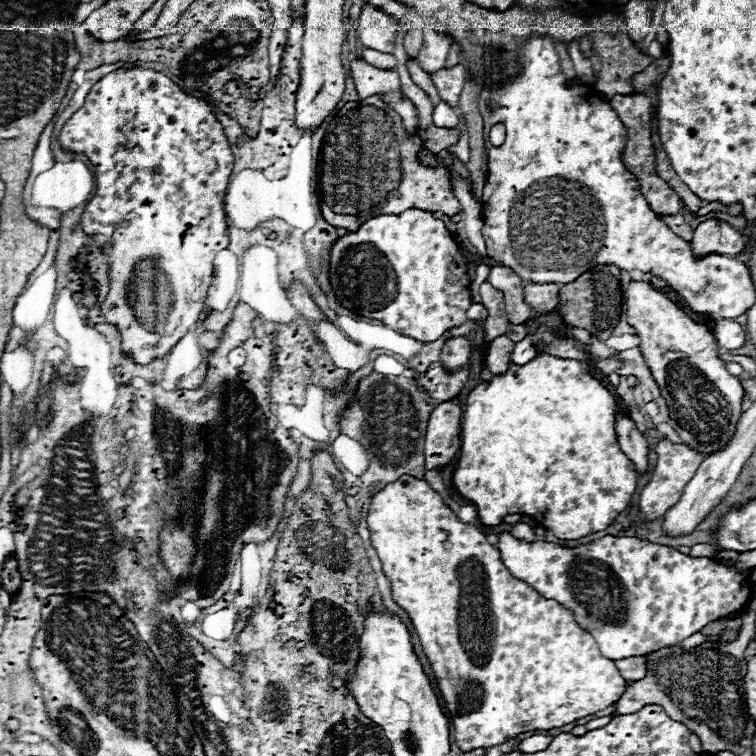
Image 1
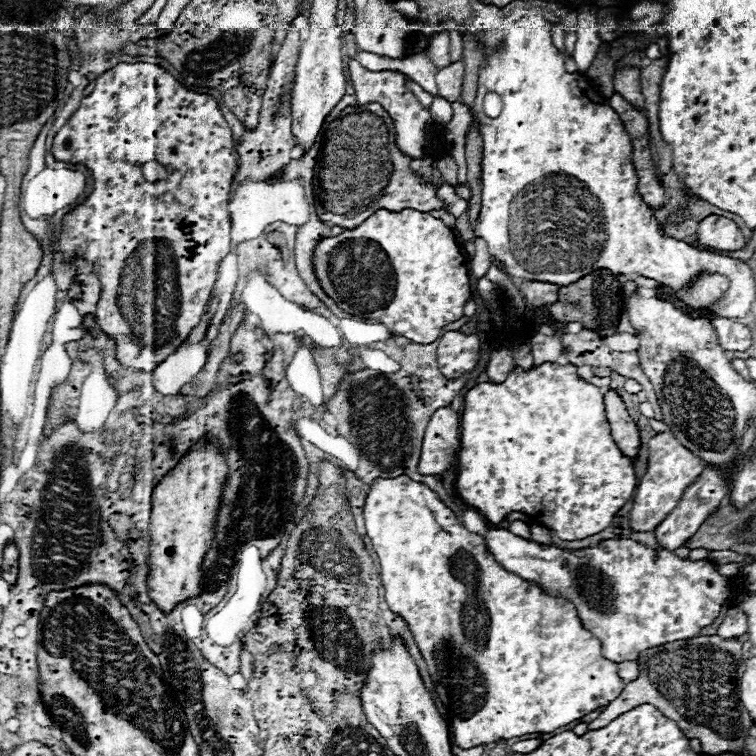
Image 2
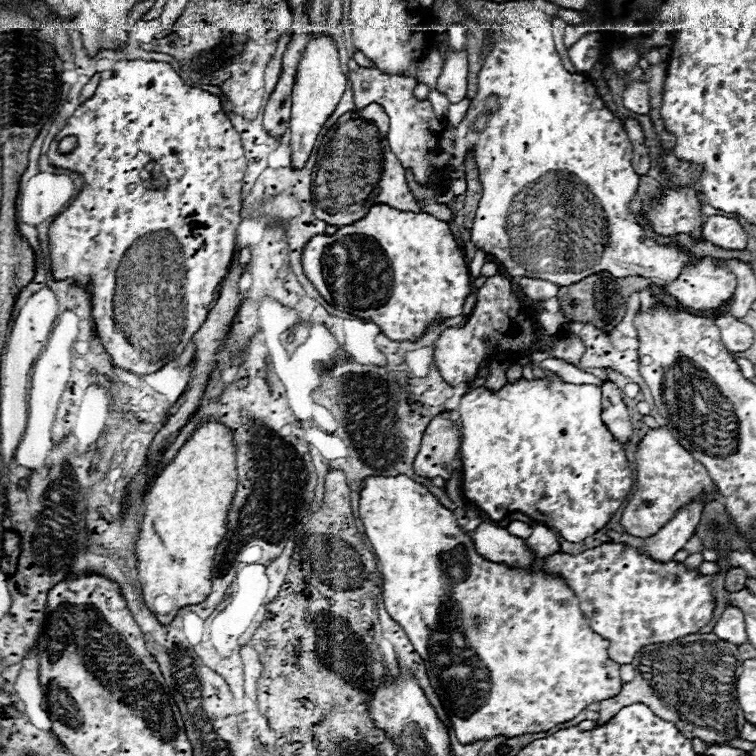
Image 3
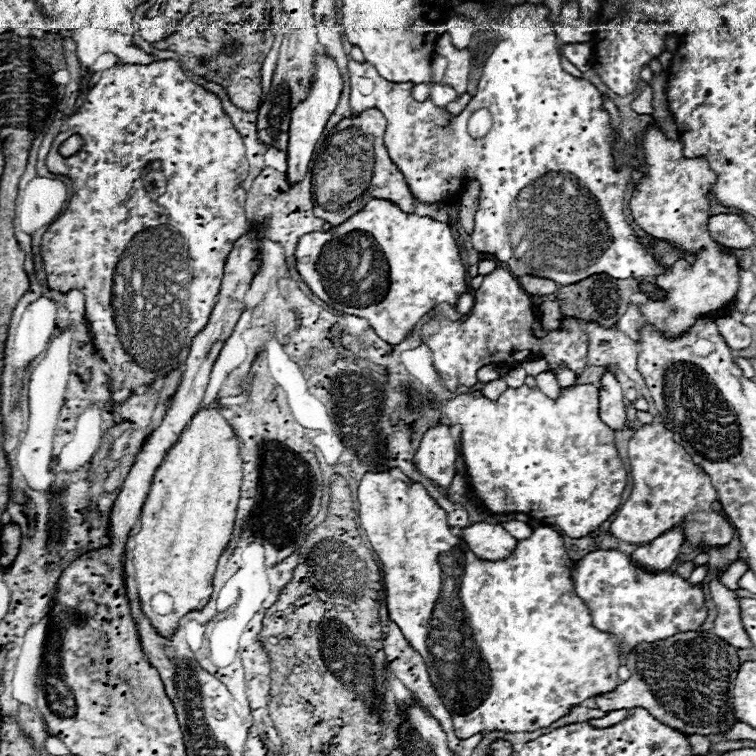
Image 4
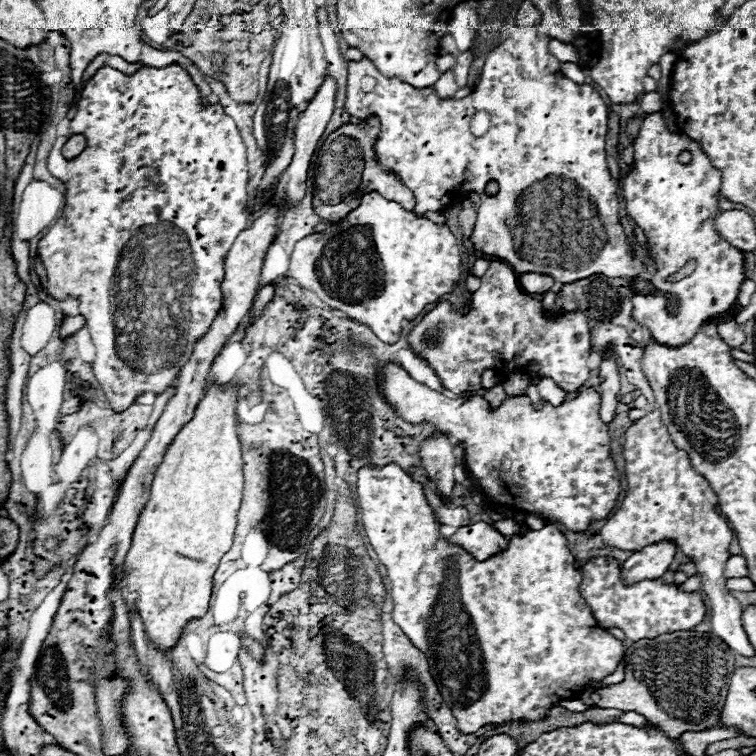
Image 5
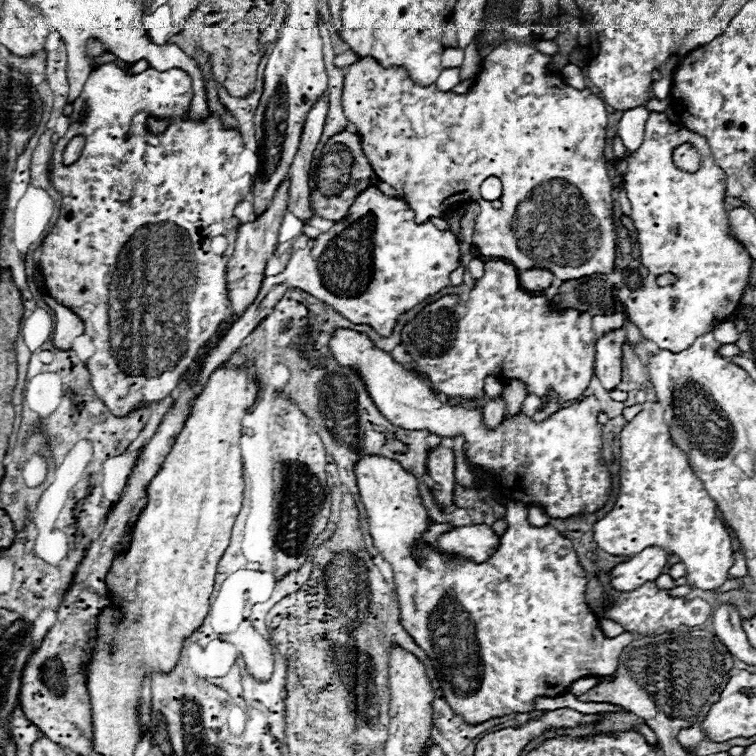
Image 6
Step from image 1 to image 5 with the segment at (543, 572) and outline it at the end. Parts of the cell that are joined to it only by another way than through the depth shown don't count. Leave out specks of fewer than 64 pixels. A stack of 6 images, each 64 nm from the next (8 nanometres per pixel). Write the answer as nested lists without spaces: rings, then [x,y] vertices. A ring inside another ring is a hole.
[[[474,522],[458,528],[452,536],[448,536],[448,542],[462,546],[478,562],[492,558],[508,546],[508,538],[486,522]],[[592,558],[582,566],[582,596],[590,606],[600,628],[618,626],[626,632],[626,638],[636,642],[642,638],[656,638],[660,634],[676,630],[692,630],[706,618],[706,604],[696,592],[680,592],[676,584],[668,586],[658,580],[642,580],[634,586],[622,586],[620,564],[612,558]]]

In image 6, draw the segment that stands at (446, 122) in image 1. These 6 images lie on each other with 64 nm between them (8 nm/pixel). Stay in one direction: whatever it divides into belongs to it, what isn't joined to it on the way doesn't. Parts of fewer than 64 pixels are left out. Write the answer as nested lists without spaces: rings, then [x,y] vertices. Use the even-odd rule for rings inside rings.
[[[458,66],[458,68],[444,68],[442,74],[440,74],[438,80],[436,80],[436,86],[438,86],[442,92],[448,92],[448,90],[452,90],[458,82],[460,82],[460,66]]]

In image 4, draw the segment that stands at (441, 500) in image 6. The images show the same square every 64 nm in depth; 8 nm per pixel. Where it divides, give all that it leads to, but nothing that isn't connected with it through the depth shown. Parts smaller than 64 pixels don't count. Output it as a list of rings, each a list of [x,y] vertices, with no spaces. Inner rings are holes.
[[[444,424],[432,426],[416,452],[416,468],[420,474],[438,482],[440,488],[448,488],[456,474],[454,462],[458,456],[458,448],[452,440],[450,428]]]

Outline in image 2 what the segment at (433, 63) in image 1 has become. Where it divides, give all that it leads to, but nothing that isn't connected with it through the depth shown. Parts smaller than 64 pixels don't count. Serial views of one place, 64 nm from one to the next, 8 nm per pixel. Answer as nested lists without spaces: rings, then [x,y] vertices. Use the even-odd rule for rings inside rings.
[[[448,34],[434,36],[434,46],[430,46],[430,58],[438,68],[444,68],[450,64],[450,52],[448,52]]]

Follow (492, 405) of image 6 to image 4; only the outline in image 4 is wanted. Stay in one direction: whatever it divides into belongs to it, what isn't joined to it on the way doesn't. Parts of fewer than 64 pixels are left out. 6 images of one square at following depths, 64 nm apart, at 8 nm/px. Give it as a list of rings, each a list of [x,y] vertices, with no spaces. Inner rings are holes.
[[[498,378],[498,380],[492,380],[492,382],[484,384],[484,386],[482,386],[482,394],[484,394],[486,398],[490,398],[490,400],[498,400],[500,394],[502,394],[506,388],[508,388],[506,382],[504,382],[502,378]]]

